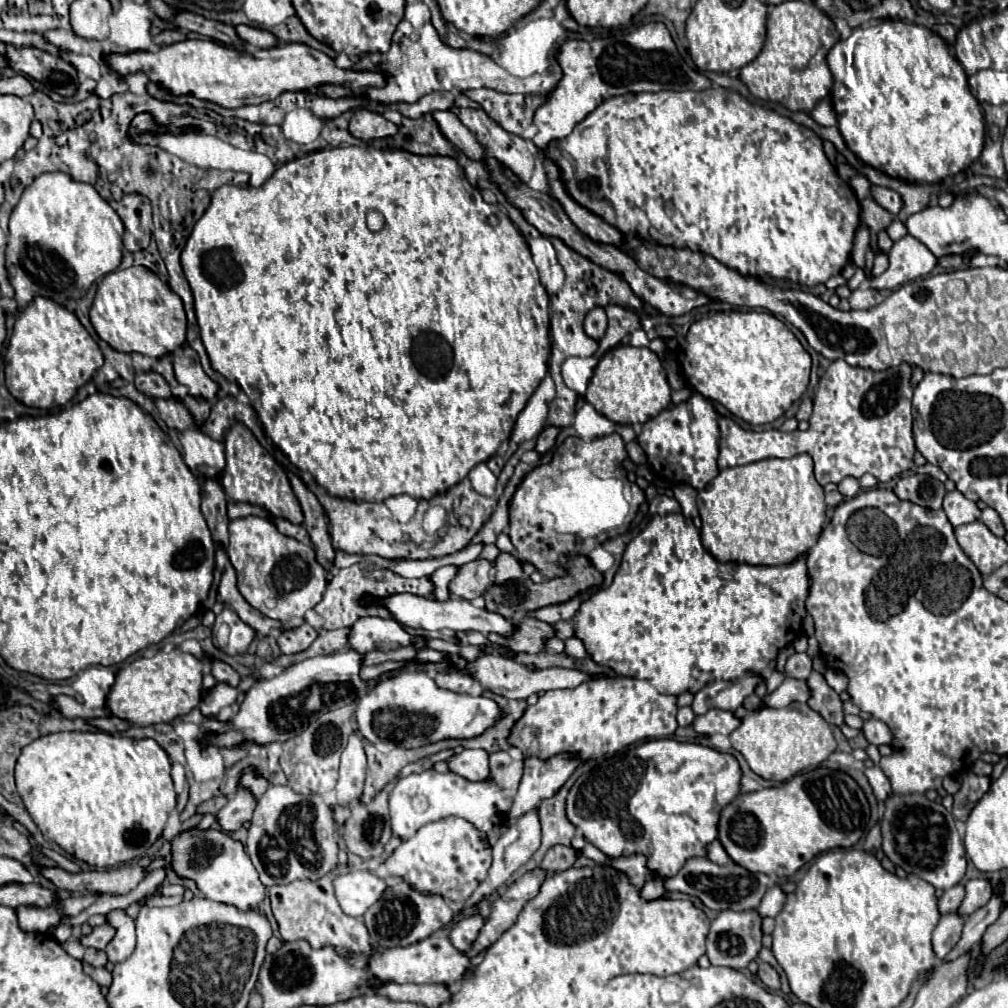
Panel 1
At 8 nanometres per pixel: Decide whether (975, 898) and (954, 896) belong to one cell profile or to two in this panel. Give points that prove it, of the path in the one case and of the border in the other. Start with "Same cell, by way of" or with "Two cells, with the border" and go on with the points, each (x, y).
Two cells, with the border (958, 911), (960, 904), (963, 902), (964, 896), (966, 895), (965, 886), (963, 882)

